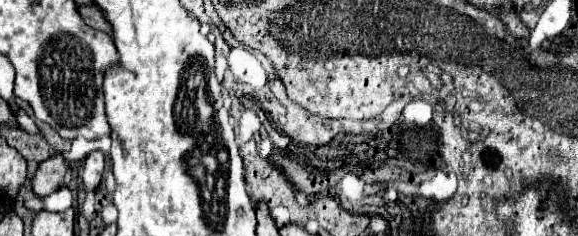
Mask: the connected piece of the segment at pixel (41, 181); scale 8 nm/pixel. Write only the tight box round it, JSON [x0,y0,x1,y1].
[34,153,68,197]

